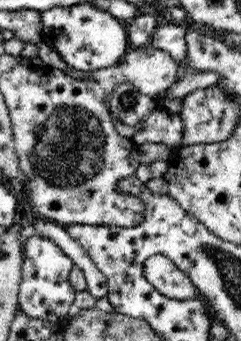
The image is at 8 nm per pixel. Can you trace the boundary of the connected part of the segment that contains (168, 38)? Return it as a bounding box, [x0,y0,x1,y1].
[147,22,188,65]

